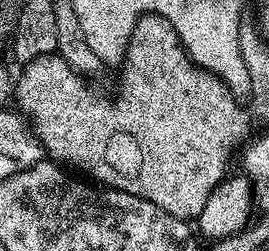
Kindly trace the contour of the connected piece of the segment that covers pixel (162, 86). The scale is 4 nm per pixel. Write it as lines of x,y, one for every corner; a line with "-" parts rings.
141,16
136,22
120,65
118,89
111,100
94,96
93,90
85,84
87,81
59,54
27,60
23,68
26,69
16,76
16,108
33,128
34,135
42,143
43,153
51,161
70,170
79,168
87,172
82,174
91,181
136,194
187,222
197,221
210,192
227,177
230,143
247,139
239,97
190,61
176,30
163,16

